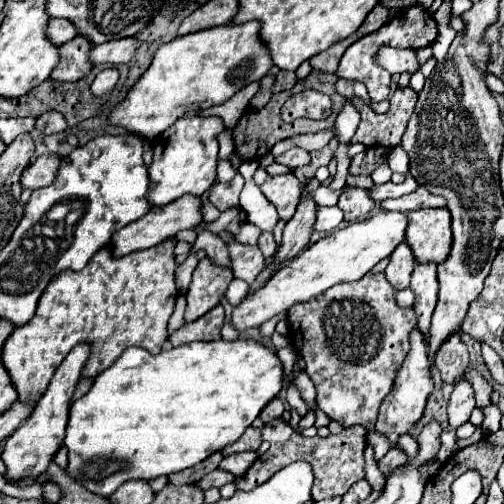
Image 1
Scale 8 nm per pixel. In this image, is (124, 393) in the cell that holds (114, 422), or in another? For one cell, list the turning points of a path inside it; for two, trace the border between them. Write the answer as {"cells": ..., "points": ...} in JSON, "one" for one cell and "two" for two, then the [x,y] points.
{"cells":"one","points":[[116,408]]}

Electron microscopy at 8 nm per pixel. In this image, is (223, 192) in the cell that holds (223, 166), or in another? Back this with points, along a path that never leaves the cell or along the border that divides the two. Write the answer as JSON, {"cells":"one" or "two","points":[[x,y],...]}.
{"cells":"two","points":[[219,182],[231,181],[232,179],[234,179],[234,177],[236,177],[238,172]]}

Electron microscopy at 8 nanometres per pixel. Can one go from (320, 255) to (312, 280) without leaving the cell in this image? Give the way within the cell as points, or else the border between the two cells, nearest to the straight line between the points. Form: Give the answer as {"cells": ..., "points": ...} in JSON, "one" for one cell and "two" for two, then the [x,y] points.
{"cells":"one","points":[[313,268]]}

